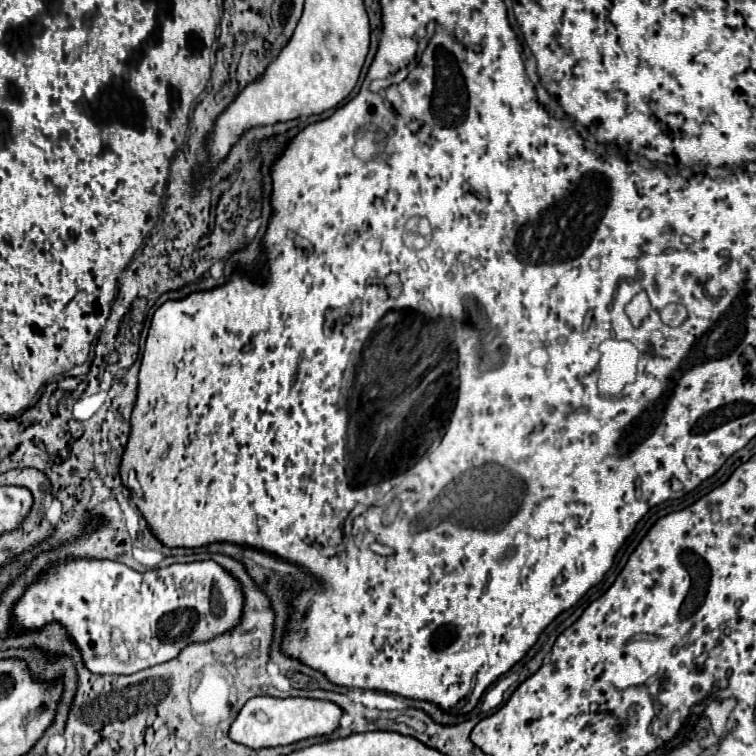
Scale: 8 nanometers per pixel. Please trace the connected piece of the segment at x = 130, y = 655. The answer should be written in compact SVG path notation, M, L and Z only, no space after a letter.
M76 559L50 567L36 583L26 589L24 597L14 607L14 631L40 629L50 621L60 621L68 629L70 639L80 647L84 665L92 673L132 675L174 659L186 645L210 641L220 633L234 629L240 623L242 611L244 597L240 597L240 585L236 585L236 577L232 577L232 573L212 559L174 563L170 567L150 569L144 573L138 573L116 561Z

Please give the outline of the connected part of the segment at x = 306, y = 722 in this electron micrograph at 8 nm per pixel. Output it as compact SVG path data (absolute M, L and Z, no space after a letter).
M252 697L246 701L236 721L230 727L230 739L246 745L250 749L266 749L278 745L290 745L302 739L310 739L316 735L330 735L338 729L342 709L332 701L318 699L302 699L302 697Z

